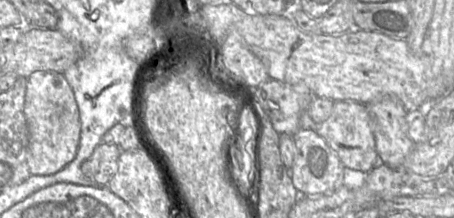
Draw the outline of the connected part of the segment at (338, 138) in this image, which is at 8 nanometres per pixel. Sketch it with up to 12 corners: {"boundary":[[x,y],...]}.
{"boundary":[[335,101],[317,124],[346,168],[379,163],[364,104]]}

